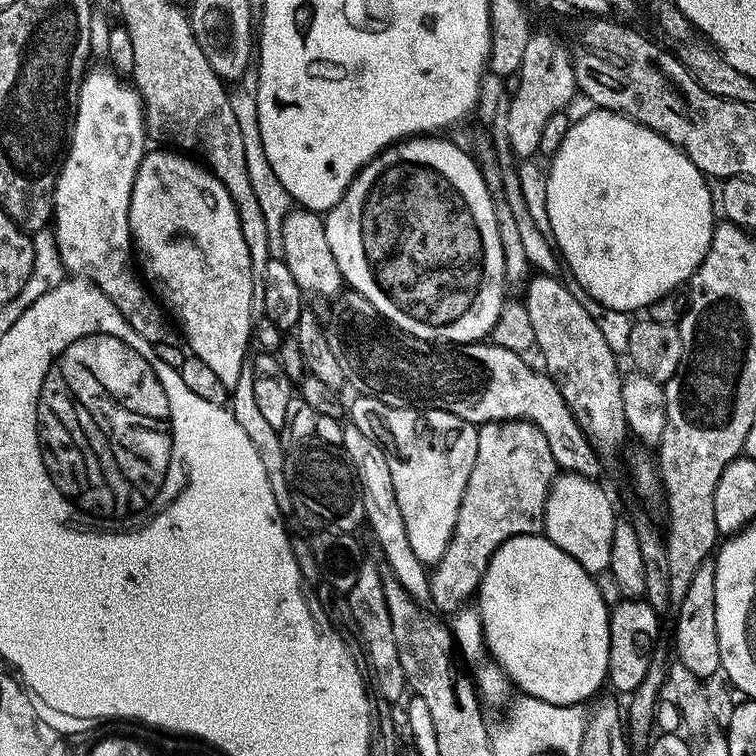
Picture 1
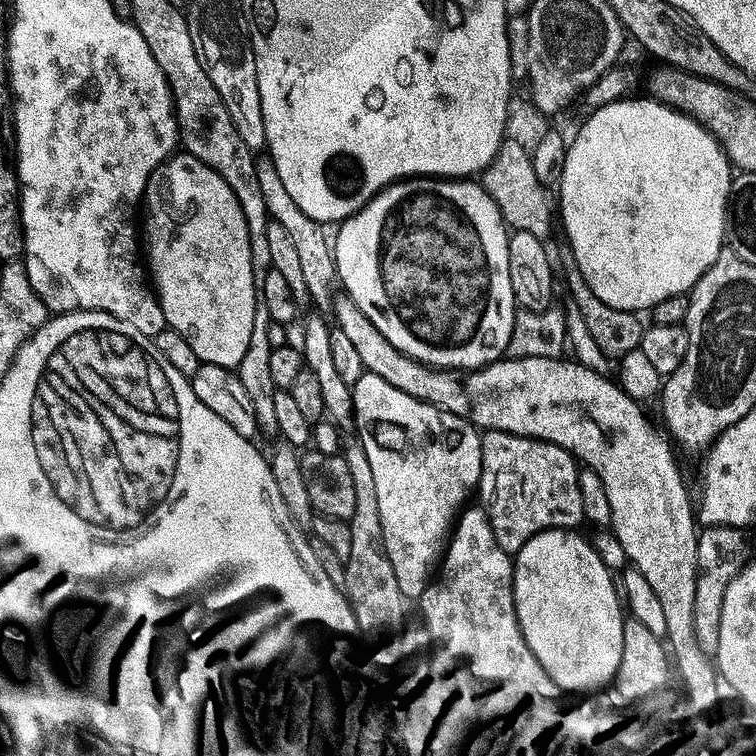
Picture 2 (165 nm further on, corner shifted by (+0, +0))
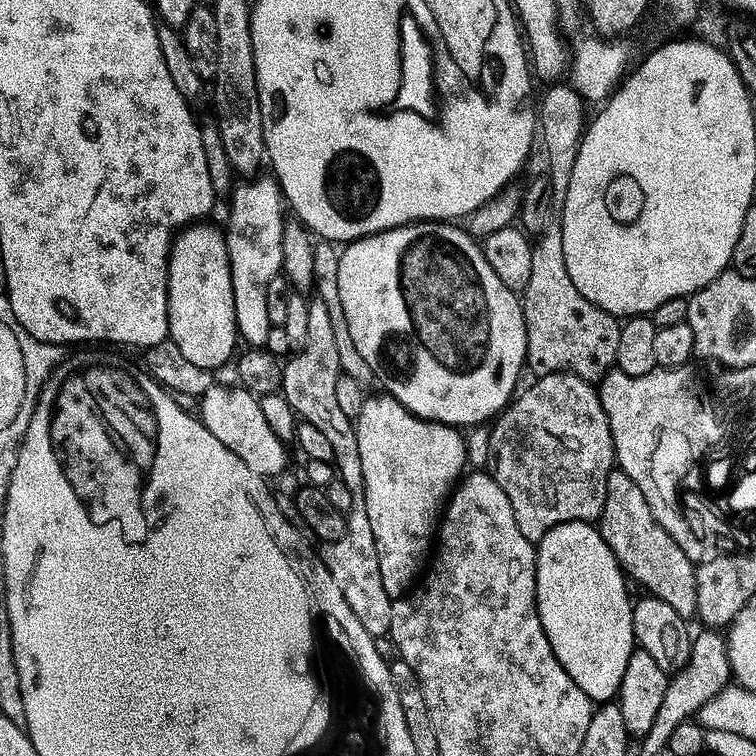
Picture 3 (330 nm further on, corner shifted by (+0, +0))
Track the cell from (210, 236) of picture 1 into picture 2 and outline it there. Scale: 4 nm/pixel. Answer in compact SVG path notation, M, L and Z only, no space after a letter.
M176 154L158 170L154 170L154 174L148 183L146 208L147 204L148 225L145 228L143 225L142 228L142 236L146 241L146 264L150 269L150 276L154 281L154 288L158 293L158 299L164 311L168 328L190 344L190 350L194 350L194 354L198 354L201 364L213 364L214 366L222 366L223 368L231 368L233 370L239 369L242 358L246 358L246 350L250 348L250 337L254 334L258 290L254 286L254 264L252 262L252 251L250 250L250 230L246 226L246 214L242 214L242 206L238 202L234 190L230 190L230 186L226 186L224 179L214 170L210 170L210 166L206 166L198 158L187 154Z

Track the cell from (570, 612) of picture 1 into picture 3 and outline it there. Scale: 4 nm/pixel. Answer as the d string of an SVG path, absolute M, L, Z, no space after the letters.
M559 524L541 540L536 550L536 605L550 638L550 646L562 662L566 674L578 682L578 686L597 705L615 701L620 695L622 678L626 678L626 666L630 666L632 653L637 651L634 634L633 597L628 597L629 581L623 568L614 558L610 546L600 537L591 524Z

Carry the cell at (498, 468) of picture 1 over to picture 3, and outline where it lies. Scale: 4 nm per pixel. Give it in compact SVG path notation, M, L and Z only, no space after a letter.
M569 375L567 380L568 392L564 388L559 388L556 382L537 383L540 385L537 386L536 392L521 391L513 399L511 405L500 413L498 419L495 421L494 427L491 429L492 459L490 474L496 479L498 486L502 486L502 490L506 490L506 498L510 498L510 506L514 510L514 518L518 522L518 530L522 530L522 534L526 534L526 538L534 545L539 545L540 541L546 538L546 534L550 534L550 530L557 528L559 524L595 525L599 521L602 513L604 513L604 507L606 506L606 486L609 480L613 479L614 469L617 467L615 440L611 434L611 424L600 401L599 391L592 386L582 387L582 382L577 376Z

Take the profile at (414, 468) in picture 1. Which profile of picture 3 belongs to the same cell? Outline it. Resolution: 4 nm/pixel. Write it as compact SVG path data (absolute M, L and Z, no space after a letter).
M379 395L361 406L360 417L357 415L354 423L358 434L358 451L362 453L366 514L370 518L370 527L374 530L374 542L378 542L382 582L386 585L386 594L390 594L390 598L395 602L403 600L413 591L418 577L425 571L426 561L438 536L442 513L454 489L465 475L468 456L465 437L457 429L418 418L410 414L410 410L406 410L406 406L399 404L394 397Z

